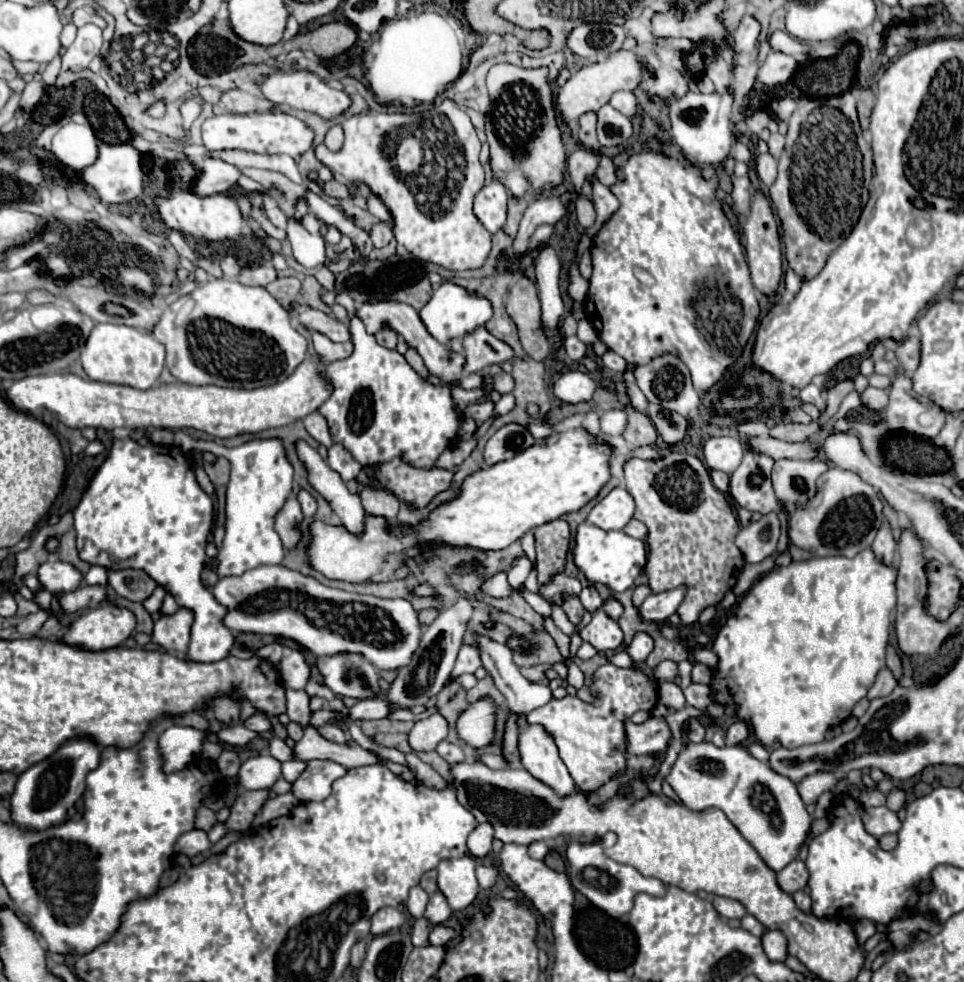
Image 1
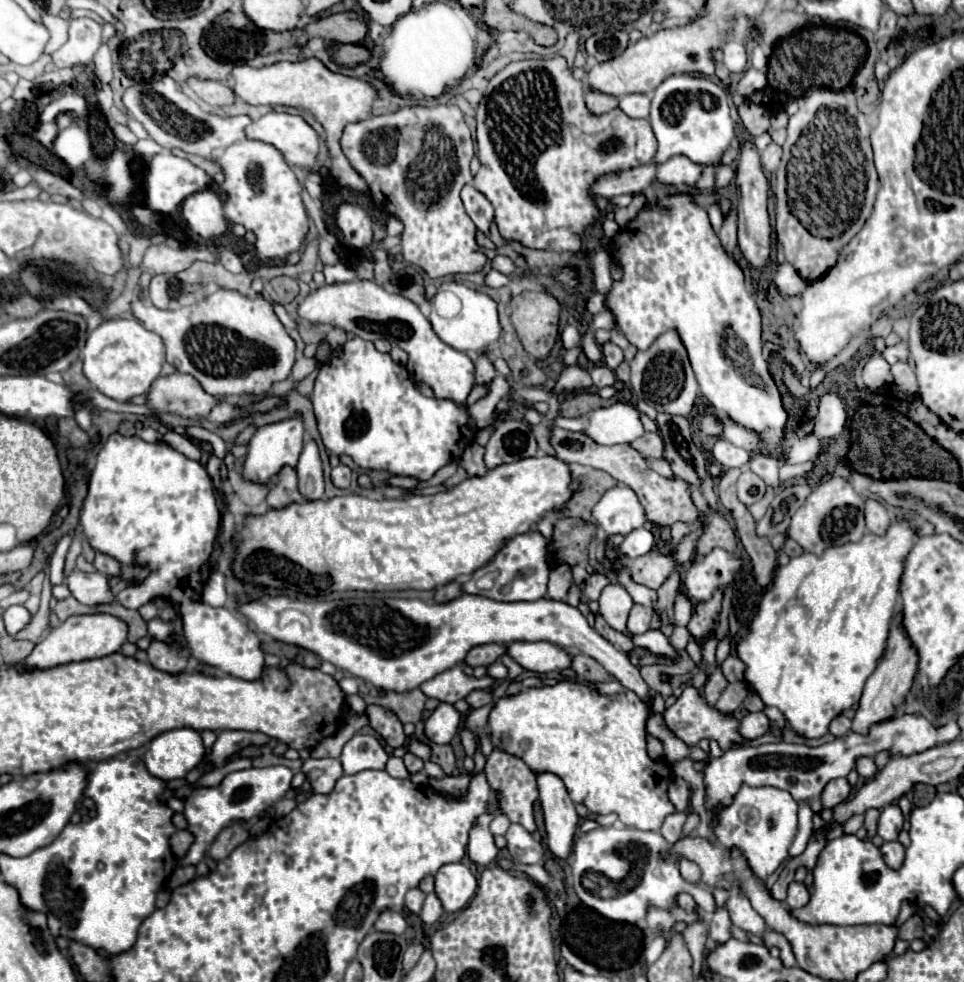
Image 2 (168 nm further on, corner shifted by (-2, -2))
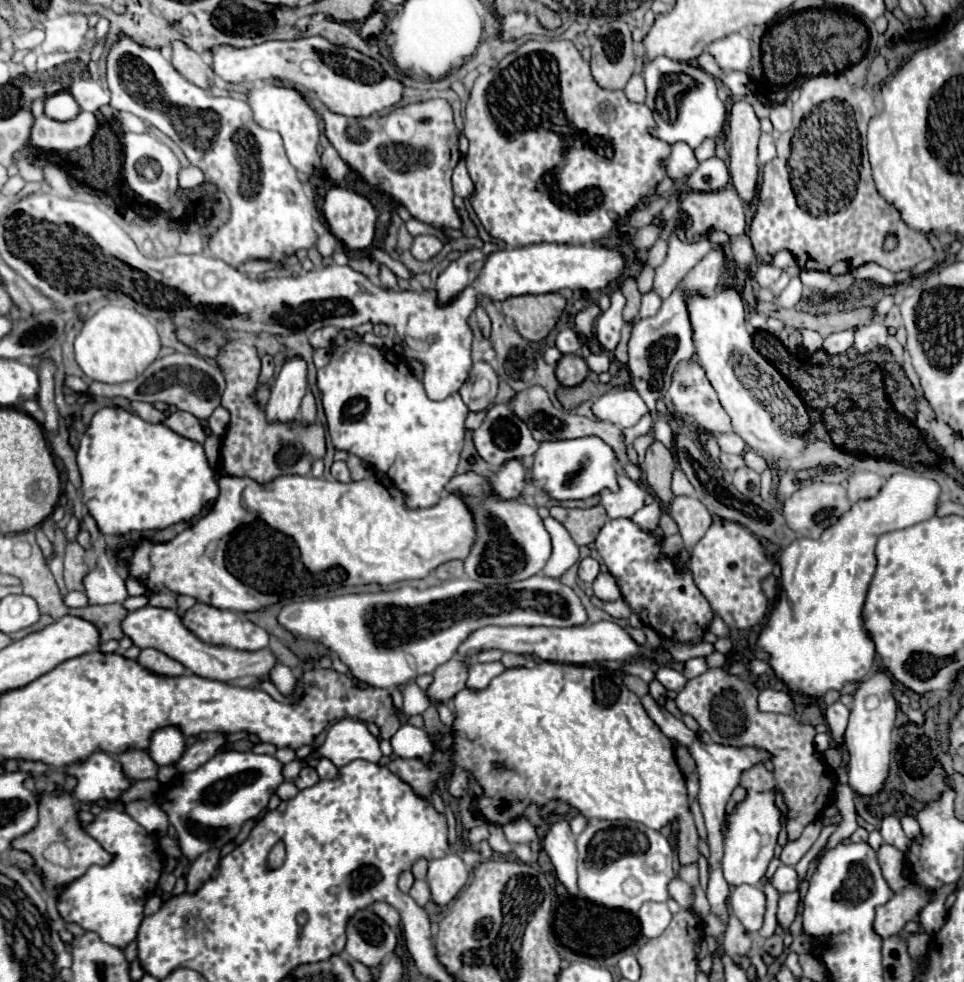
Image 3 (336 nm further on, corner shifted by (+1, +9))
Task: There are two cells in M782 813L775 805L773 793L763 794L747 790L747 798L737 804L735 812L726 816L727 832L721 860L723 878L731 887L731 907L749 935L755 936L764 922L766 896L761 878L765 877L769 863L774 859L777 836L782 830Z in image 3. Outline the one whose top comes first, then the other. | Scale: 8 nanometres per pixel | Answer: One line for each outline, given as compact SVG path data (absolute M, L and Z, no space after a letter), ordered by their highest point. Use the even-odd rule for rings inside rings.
M747 790L747 798L737 804L735 812L726 816L727 832L721 860L723 878L731 888L748 884L757 886L765 877L769 863L774 859L777 836L782 830L782 813L775 805L773 793L763 794Z
M742 884L731 888L731 907L749 935L755 936L764 922L766 896L762 884Z

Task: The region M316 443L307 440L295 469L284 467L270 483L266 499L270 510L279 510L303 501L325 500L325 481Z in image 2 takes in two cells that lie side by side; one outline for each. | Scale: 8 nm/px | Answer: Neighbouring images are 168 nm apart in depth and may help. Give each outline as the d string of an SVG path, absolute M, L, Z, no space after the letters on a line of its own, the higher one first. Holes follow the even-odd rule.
M307 440L300 455L295 471L299 493L307 501L325 500L325 481L322 463L316 443Z
M284 467L276 476L276 480L270 483L270 493L266 499L270 510L279 510L294 503L302 503L304 497L298 490L298 479L295 469Z

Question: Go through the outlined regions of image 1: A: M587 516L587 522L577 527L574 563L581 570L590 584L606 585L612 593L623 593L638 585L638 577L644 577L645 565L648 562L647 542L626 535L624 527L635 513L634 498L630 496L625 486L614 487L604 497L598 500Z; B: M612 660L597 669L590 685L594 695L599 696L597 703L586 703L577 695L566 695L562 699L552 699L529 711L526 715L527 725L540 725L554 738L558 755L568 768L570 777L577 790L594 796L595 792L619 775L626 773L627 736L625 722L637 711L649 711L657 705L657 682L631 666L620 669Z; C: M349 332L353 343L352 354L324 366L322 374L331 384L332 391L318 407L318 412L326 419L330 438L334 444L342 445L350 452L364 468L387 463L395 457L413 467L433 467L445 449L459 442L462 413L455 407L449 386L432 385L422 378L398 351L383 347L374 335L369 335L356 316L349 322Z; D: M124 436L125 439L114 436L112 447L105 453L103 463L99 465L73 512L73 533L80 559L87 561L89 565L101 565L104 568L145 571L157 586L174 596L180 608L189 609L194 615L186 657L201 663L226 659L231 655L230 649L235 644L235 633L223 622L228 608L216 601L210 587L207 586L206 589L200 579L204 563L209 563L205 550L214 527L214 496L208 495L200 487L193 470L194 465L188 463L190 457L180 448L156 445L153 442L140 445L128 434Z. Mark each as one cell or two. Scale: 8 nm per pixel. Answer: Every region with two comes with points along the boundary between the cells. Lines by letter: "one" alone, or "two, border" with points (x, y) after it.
A: two, border (587, 522), (605, 530), (622, 530)
B: one
C: one
D: one

